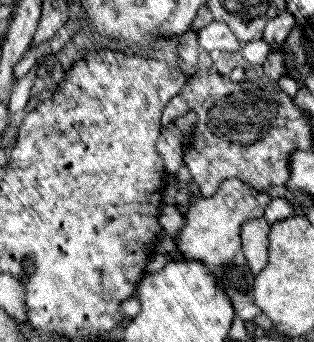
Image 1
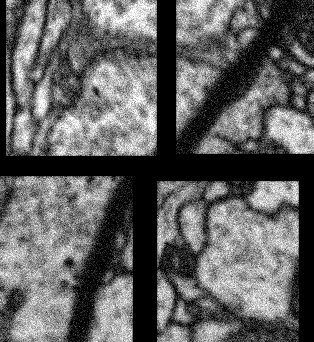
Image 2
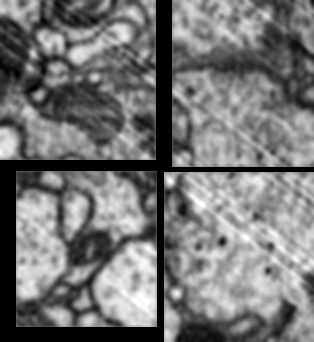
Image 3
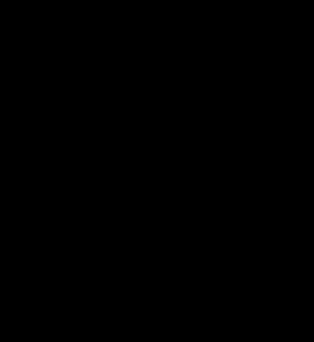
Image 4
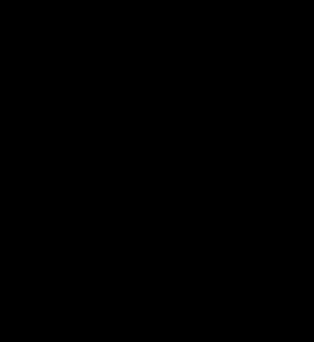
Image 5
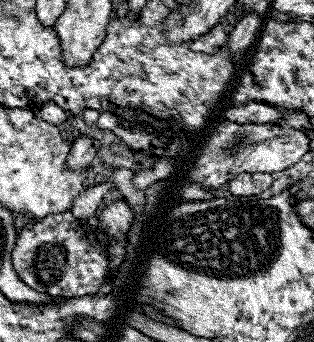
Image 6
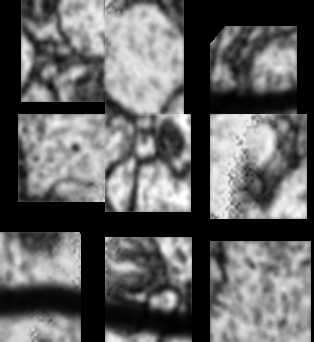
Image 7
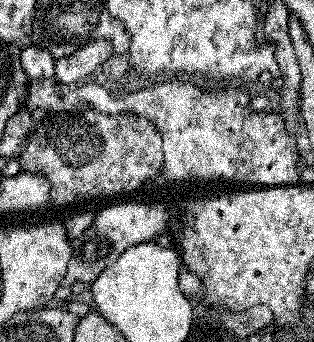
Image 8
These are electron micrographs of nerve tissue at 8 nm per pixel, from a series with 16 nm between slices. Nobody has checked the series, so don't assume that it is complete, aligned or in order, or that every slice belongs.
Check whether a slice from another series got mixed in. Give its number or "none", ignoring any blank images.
6

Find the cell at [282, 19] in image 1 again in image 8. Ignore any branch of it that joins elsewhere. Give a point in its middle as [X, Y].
[36, 65]

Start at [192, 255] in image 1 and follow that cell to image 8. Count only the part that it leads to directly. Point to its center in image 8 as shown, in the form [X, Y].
[122, 222]

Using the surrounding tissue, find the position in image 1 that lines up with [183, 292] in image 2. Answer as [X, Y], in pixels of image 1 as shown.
[240, 310]

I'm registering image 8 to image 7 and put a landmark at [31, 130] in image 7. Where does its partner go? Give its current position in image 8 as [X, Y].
[297, 253]

